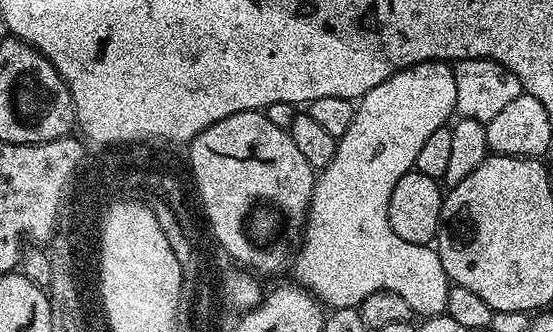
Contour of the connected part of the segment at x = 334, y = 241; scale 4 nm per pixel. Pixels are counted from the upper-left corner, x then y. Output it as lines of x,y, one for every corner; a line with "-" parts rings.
419,62
410,68
398,71
394,76
382,80
378,88
370,88
363,98
355,103
354,120
350,128
336,144
336,155
325,170
319,171
316,187
312,189
312,199
308,202
306,219
307,233
312,233
312,242
303,243
304,251
299,251
294,262
299,285
313,298
319,298
325,307
359,307
360,302
379,290
398,292
406,304
410,304
413,315
431,316
446,311
446,296
450,285
446,268
431,245
410,244
390,228
388,205
394,184
418,160
422,144
438,128
448,126
456,114
458,88
454,88
454,72
447,62

